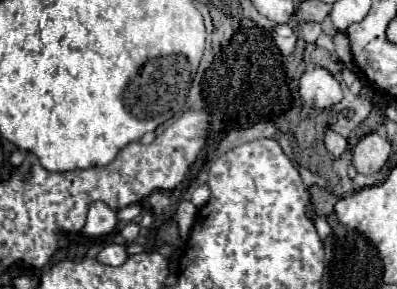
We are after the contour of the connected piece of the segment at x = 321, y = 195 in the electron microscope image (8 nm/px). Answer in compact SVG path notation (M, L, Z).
M311 186L309 188L311 192L311 202L313 202L313 210L317 216L325 216L325 218L333 218L333 212L335 212L335 202L339 200L337 196L333 196L331 192L327 192L325 188L319 188L319 186Z

